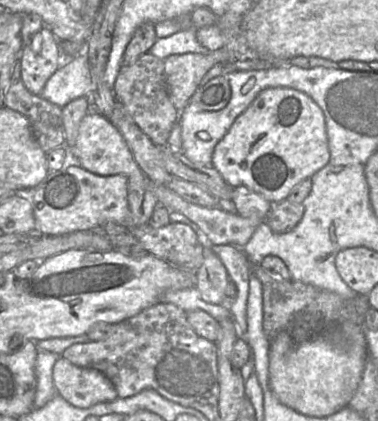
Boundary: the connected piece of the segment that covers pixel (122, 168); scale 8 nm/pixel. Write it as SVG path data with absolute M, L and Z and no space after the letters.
M87 95L86 97L92 110L80 123L75 145L70 152L70 160L78 163L87 171L102 176L122 174L129 177L136 170L141 170L118 129L96 110L93 96Z

